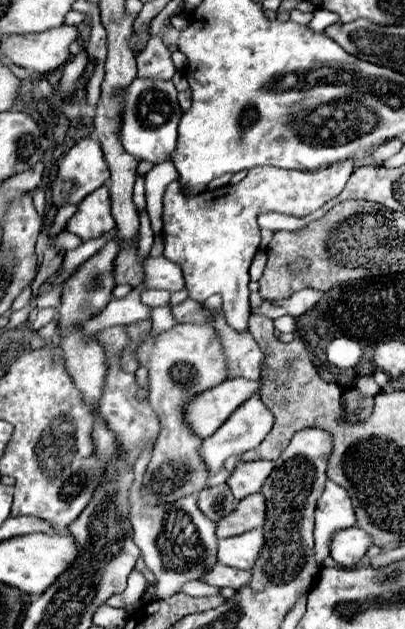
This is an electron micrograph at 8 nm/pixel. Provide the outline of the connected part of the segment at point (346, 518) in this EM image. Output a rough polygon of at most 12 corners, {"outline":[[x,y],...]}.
{"outline":[[327,481],[315,511],[315,557],[335,531],[355,525],[343,487]]}

